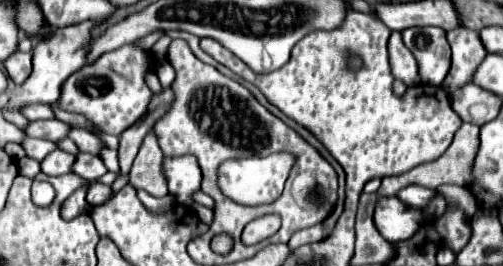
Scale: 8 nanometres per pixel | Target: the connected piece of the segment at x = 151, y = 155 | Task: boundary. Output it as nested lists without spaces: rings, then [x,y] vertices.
[[[147,133],[147,137],[141,143],[141,149],[133,161],[133,169],[129,171],[129,183],[135,189],[145,189],[149,195],[167,195],[167,181],[161,173],[163,163],[163,151],[155,139],[153,133]]]

